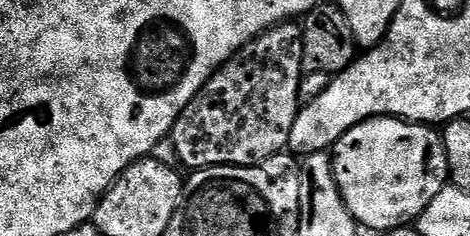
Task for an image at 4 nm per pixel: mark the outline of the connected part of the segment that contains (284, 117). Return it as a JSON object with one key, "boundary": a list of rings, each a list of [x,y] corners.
{"boundary":[[[289,21],[279,23],[276,27],[272,27],[269,31],[264,31],[256,39],[251,39],[239,53],[230,56],[221,67],[213,73],[210,81],[206,81],[206,85],[197,95],[190,101],[190,105],[186,105],[186,109],[182,109],[180,116],[176,118],[176,123],[172,127],[171,141],[174,149],[178,153],[180,163],[188,166],[188,169],[203,169],[205,167],[252,167],[255,163],[266,161],[270,157],[281,154],[287,148],[290,141],[290,129],[294,129],[294,121],[296,115],[301,109],[300,94],[298,93],[298,85],[300,84],[300,76],[305,72],[302,65],[302,27],[299,22]]]}

